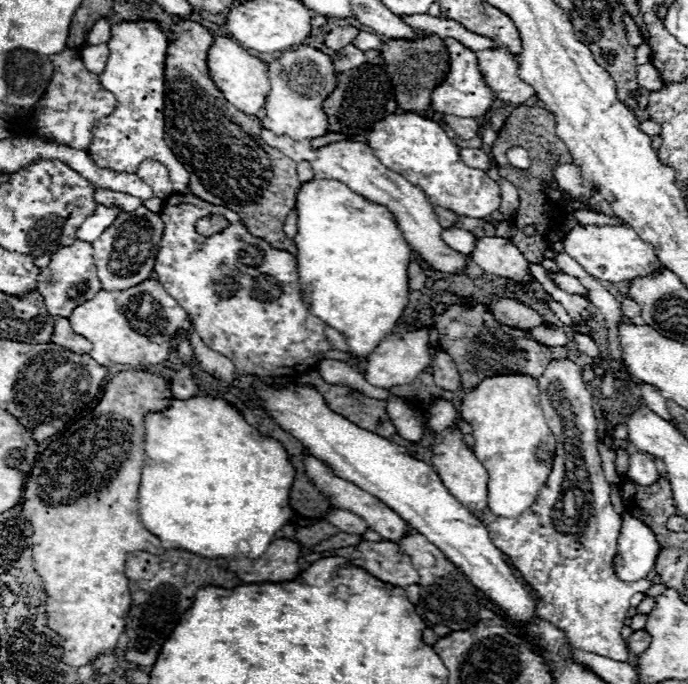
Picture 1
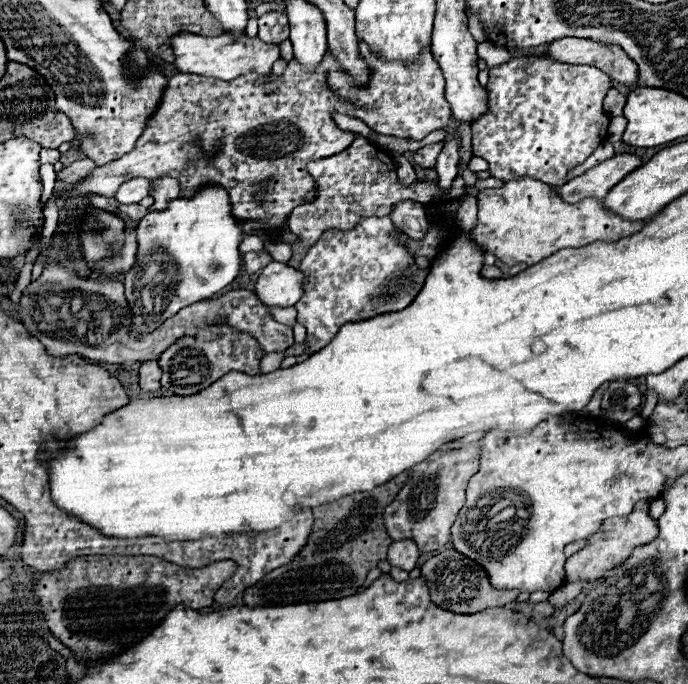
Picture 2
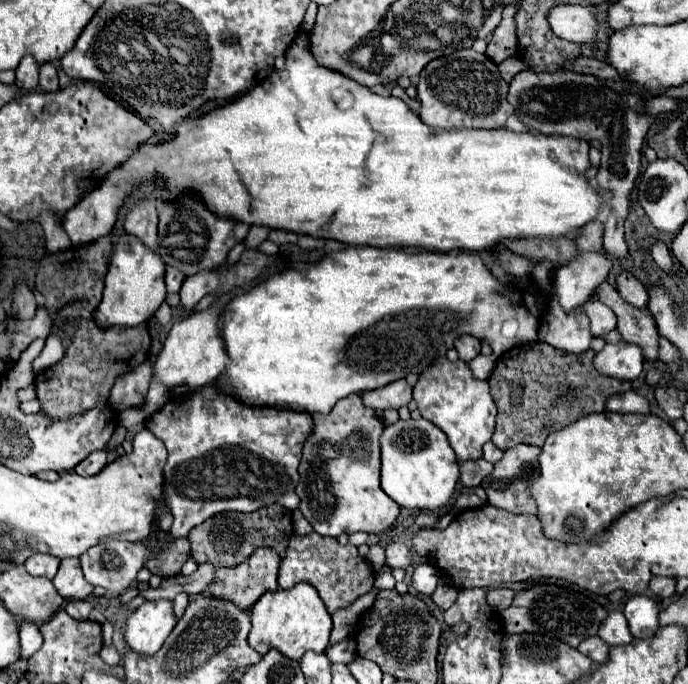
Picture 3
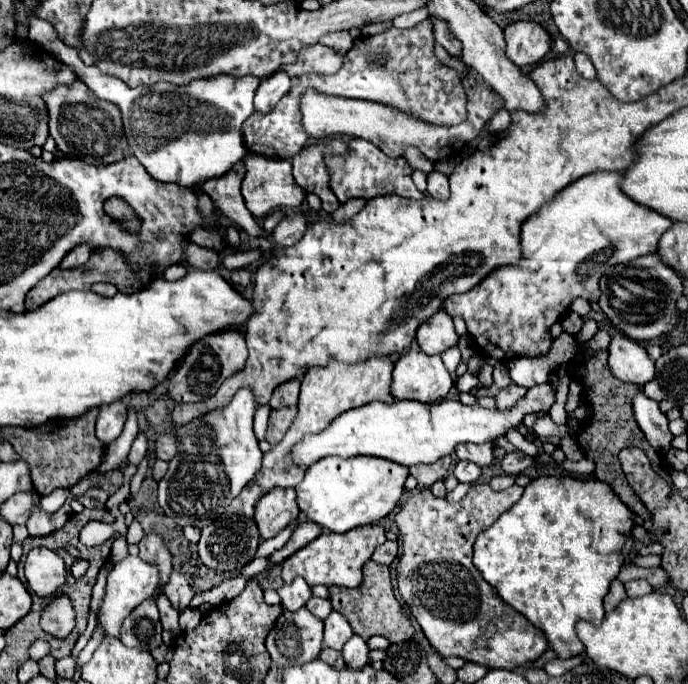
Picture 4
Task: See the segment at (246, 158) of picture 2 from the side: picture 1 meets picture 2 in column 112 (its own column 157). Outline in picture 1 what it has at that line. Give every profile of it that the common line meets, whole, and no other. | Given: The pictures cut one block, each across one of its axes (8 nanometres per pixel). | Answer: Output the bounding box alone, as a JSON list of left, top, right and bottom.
[136,160,172,198]

